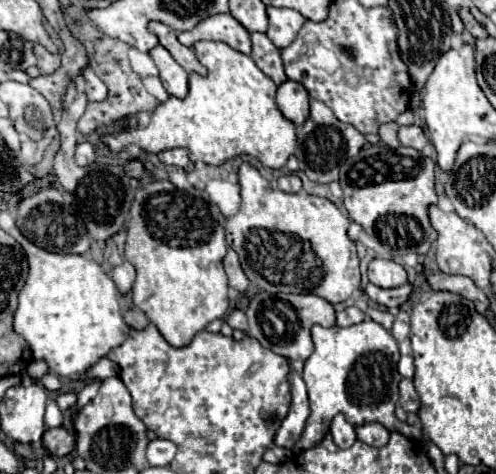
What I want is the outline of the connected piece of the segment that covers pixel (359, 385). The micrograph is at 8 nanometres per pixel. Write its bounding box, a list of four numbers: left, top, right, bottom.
[297,319,421,449]

